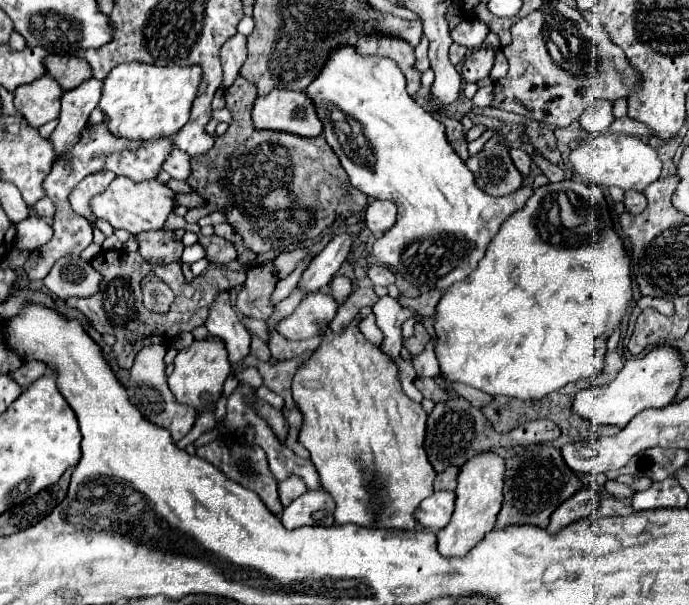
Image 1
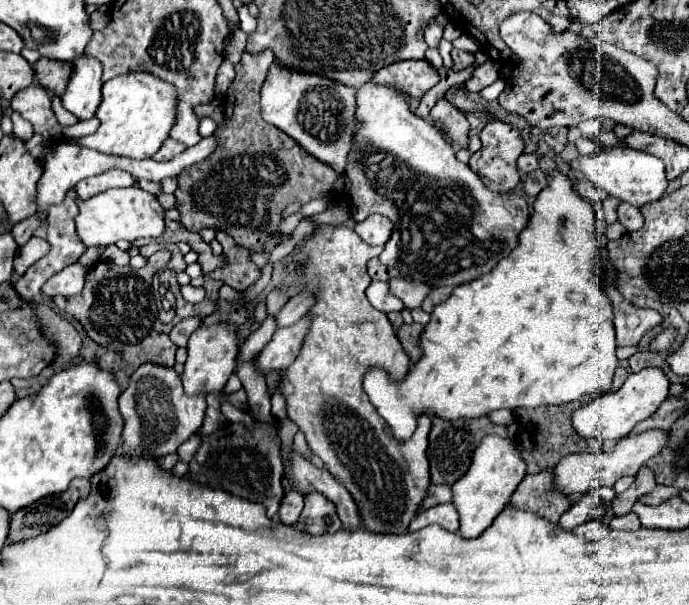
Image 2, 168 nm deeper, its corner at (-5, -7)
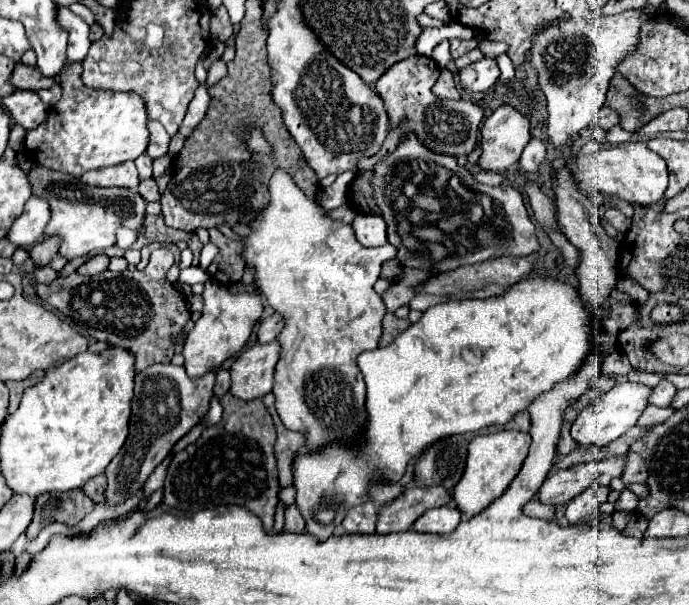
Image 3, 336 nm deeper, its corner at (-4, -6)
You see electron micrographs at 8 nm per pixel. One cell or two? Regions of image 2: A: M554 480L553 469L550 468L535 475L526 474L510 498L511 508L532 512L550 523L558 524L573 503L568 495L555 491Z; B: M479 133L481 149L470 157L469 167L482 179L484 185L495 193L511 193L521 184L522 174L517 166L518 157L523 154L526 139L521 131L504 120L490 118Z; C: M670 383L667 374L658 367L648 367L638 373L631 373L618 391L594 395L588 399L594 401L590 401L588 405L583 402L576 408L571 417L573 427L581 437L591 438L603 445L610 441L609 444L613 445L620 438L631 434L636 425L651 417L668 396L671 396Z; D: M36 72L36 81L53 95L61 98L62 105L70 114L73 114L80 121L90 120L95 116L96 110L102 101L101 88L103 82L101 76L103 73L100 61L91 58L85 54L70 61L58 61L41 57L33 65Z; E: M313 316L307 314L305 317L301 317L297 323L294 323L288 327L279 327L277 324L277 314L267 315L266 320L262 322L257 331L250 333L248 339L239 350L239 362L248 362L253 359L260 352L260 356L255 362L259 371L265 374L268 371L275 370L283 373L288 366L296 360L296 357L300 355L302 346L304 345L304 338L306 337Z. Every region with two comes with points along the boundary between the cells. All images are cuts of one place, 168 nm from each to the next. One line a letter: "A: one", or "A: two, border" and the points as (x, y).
A: one
B: one
C: one
D: two, border (73, 62), (71, 77), (61, 97)
E: two, border (279, 327), (261, 349), (261, 352)

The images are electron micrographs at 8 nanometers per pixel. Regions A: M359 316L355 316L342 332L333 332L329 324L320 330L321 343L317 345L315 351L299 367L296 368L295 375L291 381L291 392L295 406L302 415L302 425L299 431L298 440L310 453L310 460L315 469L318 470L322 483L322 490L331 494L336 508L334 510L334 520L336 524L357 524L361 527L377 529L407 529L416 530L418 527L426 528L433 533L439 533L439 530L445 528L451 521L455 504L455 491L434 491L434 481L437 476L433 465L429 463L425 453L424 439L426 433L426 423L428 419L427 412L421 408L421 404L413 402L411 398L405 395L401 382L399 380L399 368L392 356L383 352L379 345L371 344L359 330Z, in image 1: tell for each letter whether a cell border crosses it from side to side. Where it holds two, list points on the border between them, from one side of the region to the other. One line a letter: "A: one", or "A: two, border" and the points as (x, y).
A: two, border (434, 491), (414, 510), (413, 516), (418, 526)

